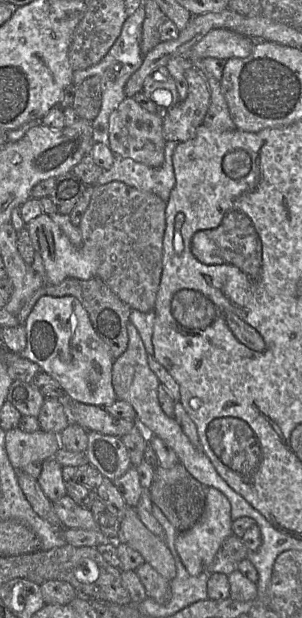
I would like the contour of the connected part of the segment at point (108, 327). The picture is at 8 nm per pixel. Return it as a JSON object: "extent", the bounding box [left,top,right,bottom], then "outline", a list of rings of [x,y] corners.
{"extent":[44,277,132,359],"outline":[[[99,277],[89,280],[66,278],[59,284],[44,286],[46,286],[44,295],[53,297],[73,296],[79,300],[88,313],[95,332],[108,345],[114,359],[126,351],[128,346],[127,324],[132,309],[122,302]]]}

